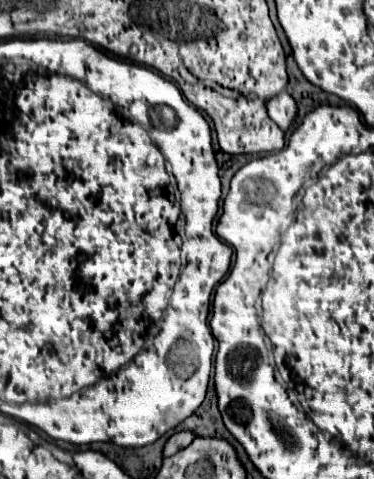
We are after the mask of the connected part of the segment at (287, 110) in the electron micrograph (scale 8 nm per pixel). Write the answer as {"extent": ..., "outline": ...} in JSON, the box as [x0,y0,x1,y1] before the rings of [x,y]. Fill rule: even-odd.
{"extent":[266,92,298,130],"outline":[[[280,92],[278,96],[270,98],[270,100],[266,102],[266,108],[268,108],[268,116],[270,116],[282,130],[288,130],[290,126],[296,124],[298,106],[296,106],[296,100],[294,100],[288,92]]]}

